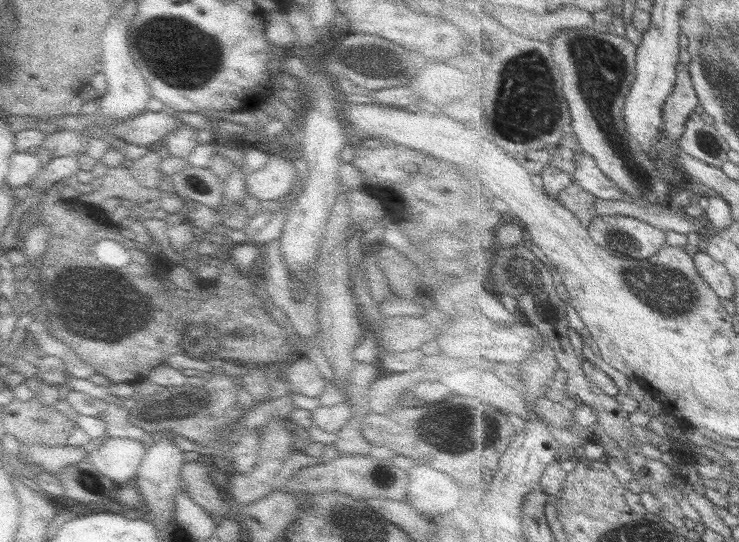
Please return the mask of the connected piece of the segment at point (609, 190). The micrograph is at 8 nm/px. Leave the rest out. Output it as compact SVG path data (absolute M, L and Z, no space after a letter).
M582 148L583 158L573 179L578 181L586 191L606 200L624 200L625 192L618 188L616 182L600 168L596 158L587 154Z

